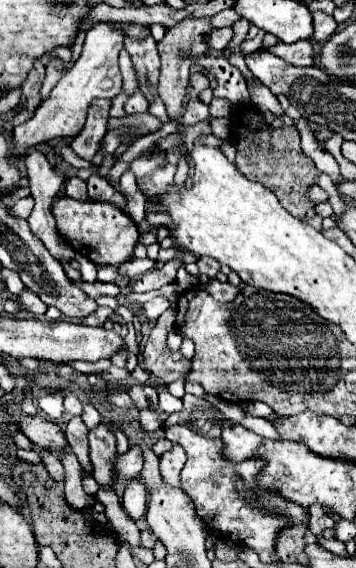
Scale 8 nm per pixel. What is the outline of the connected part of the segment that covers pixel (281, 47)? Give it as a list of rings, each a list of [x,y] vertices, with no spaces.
[[[297,41],[297,43],[277,43],[275,47],[269,47],[277,57],[281,57],[283,61],[297,65],[297,67],[311,67],[313,65],[313,57],[315,57],[315,49],[311,41]]]

